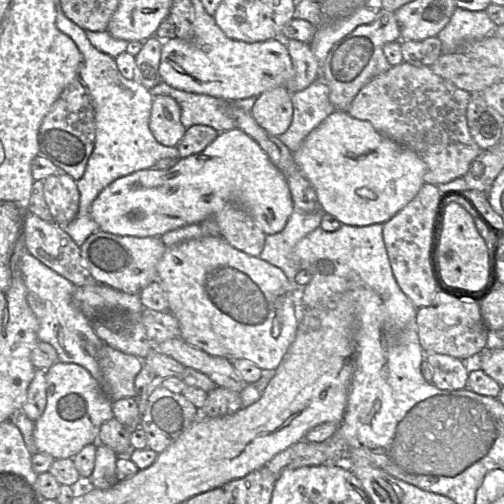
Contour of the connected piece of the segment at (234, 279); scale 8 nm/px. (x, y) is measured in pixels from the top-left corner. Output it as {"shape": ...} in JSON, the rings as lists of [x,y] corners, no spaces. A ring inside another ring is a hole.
{"shape":[[[204,235],[167,247],[164,255],[157,264],[157,272],[159,277],[158,283],[161,285],[168,299],[168,312],[173,314],[178,320],[180,338],[184,342],[213,356],[228,360],[246,359],[252,361],[261,370],[275,370],[277,368],[295,338],[300,313],[306,309],[299,303],[299,291],[302,288],[294,288],[280,268],[262,260],[259,256],[253,257],[234,248],[220,236]]]}

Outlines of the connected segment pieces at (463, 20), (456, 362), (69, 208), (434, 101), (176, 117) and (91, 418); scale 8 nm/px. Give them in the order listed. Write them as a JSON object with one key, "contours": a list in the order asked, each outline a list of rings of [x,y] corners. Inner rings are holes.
{"contours":[[[[456,7],[448,24],[437,35],[442,42],[442,54],[458,52],[461,43],[493,34],[496,27],[486,10],[469,11]]],[[[426,354],[425,361],[433,372],[433,384],[442,390],[459,390],[467,387],[468,362],[444,354]]],[[[66,173],[49,176],[43,180],[43,194],[53,222],[64,231],[78,211],[80,194],[76,181]]],[[[404,61],[375,76],[364,85],[351,102],[347,113],[353,118],[370,122],[382,135],[414,151],[426,164],[423,177],[425,183],[443,184],[463,177],[482,151],[470,134],[467,124],[470,98],[470,92],[438,76],[430,67],[414,66]]],[[[153,97],[149,129],[158,143],[177,147],[186,128],[181,123],[181,108],[172,97]]],[[[57,362],[54,365],[52,365],[48,370],[46,370],[46,397],[47,397],[47,404],[46,404],[45,410],[43,414],[41,415],[41,417],[34,422],[33,435],[34,435],[35,445],[39,453],[48,453],[55,460],[69,459],[69,458],[72,459],[72,457],[78,454],[85,446],[89,444],[93,443],[95,447],[99,446],[98,434],[99,434],[101,425],[114,417],[112,412],[112,401],[103,392],[99,383],[92,377],[92,375],[85,368],[74,363]]]]}

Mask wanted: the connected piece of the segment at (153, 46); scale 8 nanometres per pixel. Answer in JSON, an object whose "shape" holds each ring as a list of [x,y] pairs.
{"shape":[[[156,36],[150,37],[143,42],[140,52],[135,57],[134,80],[148,90],[164,83],[159,73],[162,45],[163,41]]]}

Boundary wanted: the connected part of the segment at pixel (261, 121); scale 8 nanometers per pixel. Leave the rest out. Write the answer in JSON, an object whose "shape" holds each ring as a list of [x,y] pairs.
{"shape":[[[275,87],[256,97],[250,110],[257,124],[272,136],[280,136],[293,118],[291,93],[285,87]]]}

